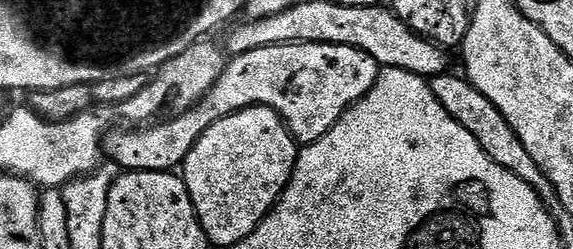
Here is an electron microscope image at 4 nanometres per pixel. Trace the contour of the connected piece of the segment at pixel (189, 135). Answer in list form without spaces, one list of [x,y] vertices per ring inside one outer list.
[[[275,44],[262,46],[258,50],[250,50],[250,54],[242,54],[229,59],[224,66],[224,73],[216,79],[212,89],[202,100],[197,100],[181,116],[168,118],[165,124],[153,123],[151,126],[124,126],[109,131],[102,140],[102,152],[109,161],[117,164],[124,172],[172,172],[183,165],[184,160],[194,150],[198,138],[206,134],[214,122],[226,118],[243,108],[273,108],[280,113],[288,125],[289,132],[301,145],[318,142],[318,138],[326,135],[345,112],[356,104],[376,84],[382,68],[370,54],[358,50],[354,46],[338,46],[337,44]]]

